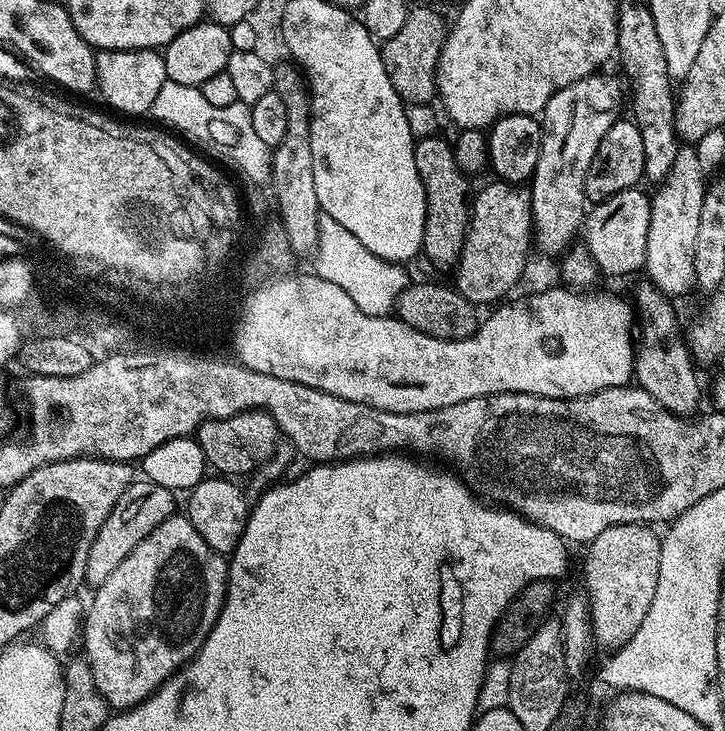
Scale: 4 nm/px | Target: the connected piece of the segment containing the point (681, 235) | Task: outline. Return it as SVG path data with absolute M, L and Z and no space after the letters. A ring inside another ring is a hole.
M677 166L673 168L671 175L659 187L660 193L654 196L652 201L652 213L650 214L650 234L646 240L646 258L643 271L648 272L651 286L659 292L663 292L669 298L684 296L696 283L694 272L695 242L698 241L698 226L700 215L703 213L703 202L706 195L704 179L706 174L699 167L693 167L692 174L688 174L687 167Z

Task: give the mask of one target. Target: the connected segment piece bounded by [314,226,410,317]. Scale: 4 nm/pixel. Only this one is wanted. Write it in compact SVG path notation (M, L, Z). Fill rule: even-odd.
M335 226L325 227L321 231L320 247L314 253L315 260L315 275L345 292L356 303L358 310L368 316L387 317L410 284L403 267L371 256L350 233Z

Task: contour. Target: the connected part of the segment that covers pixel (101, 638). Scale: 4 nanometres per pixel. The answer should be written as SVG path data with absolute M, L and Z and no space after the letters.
M183 515L158 525L139 544L140 541L125 555L101 588L95 589L93 596L96 597L87 605L82 625L83 659L88 661L94 684L112 710L137 708L142 701L159 692L196 657L224 609L225 557L214 552Z

